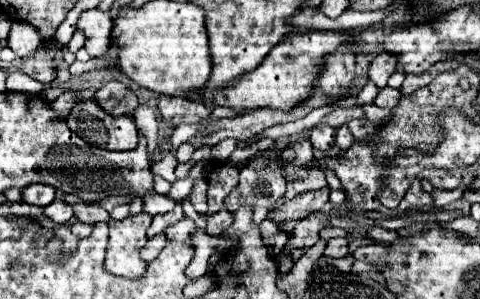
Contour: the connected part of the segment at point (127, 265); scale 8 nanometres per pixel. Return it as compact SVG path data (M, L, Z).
M140 212L124 220L110 219L110 242L108 242L108 272L128 280L138 280L146 272L146 262L140 258L140 250L148 242L148 228L152 216Z

